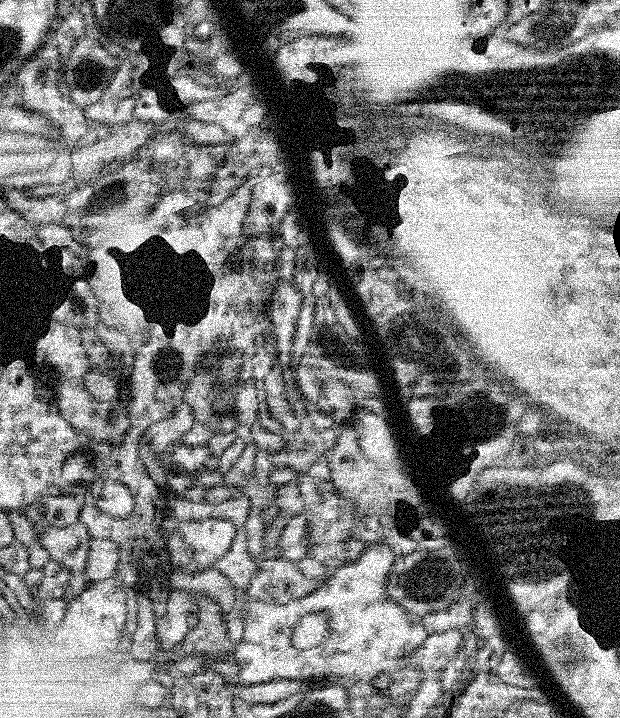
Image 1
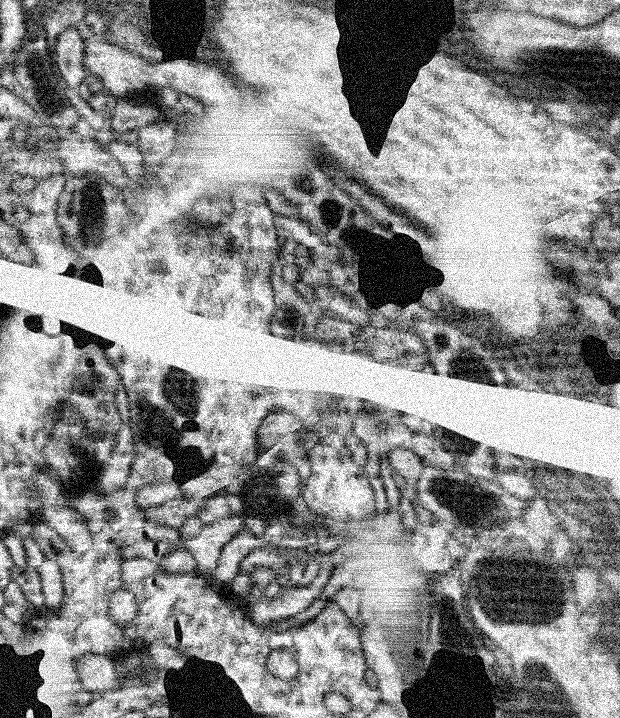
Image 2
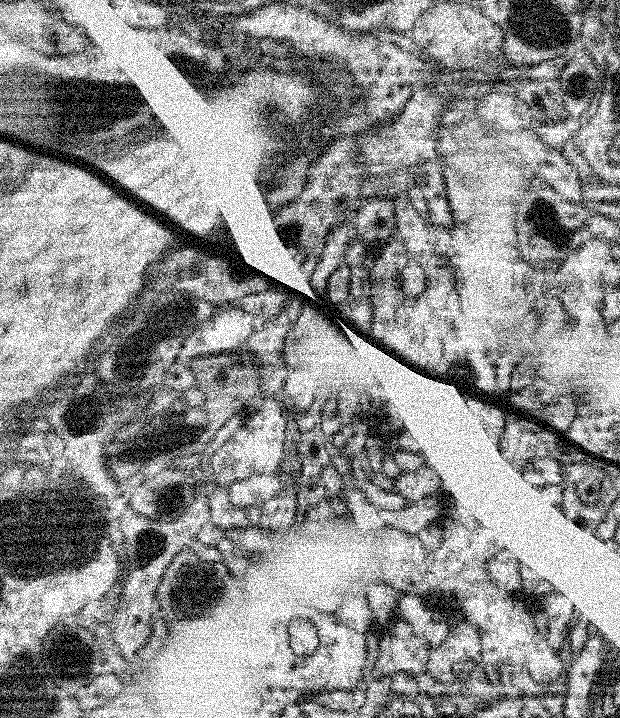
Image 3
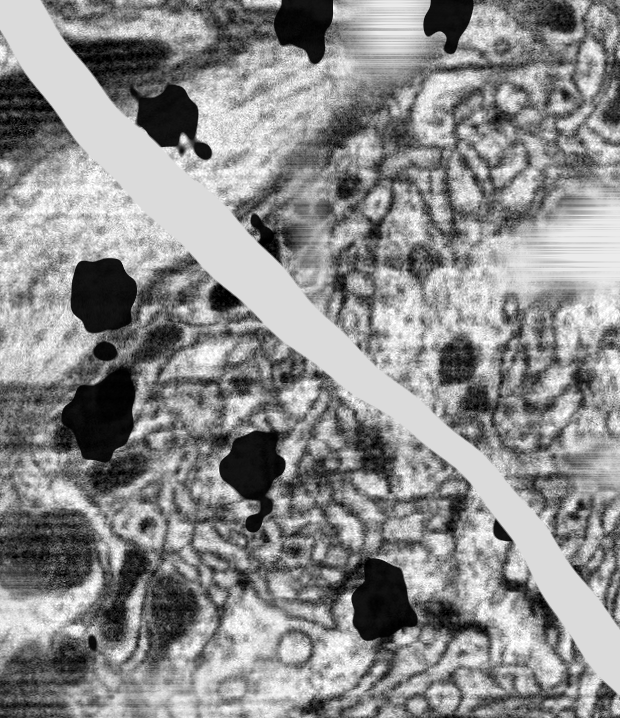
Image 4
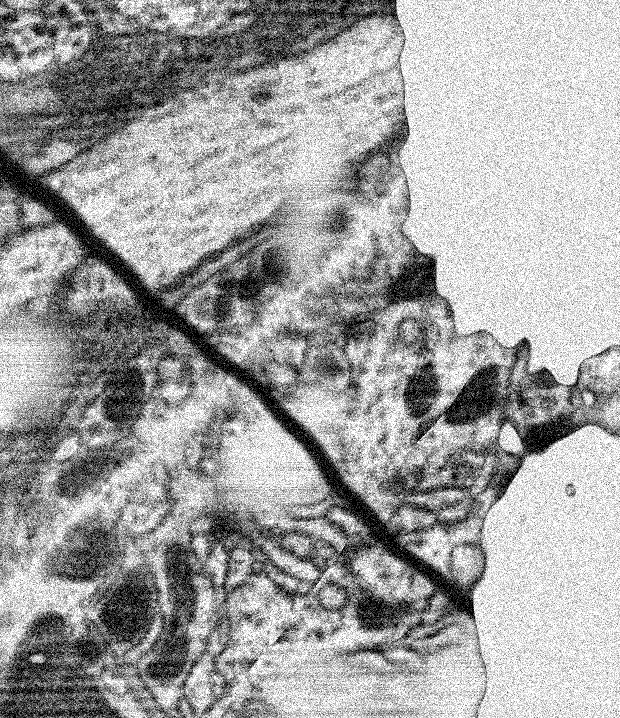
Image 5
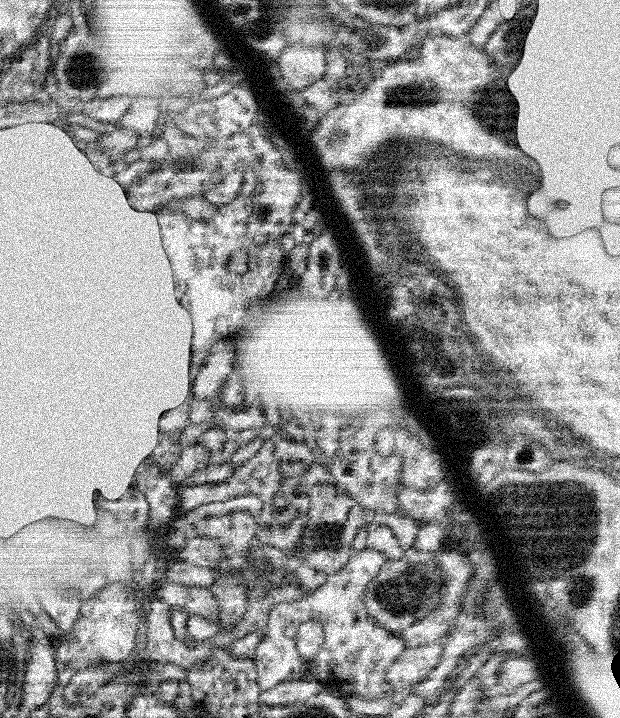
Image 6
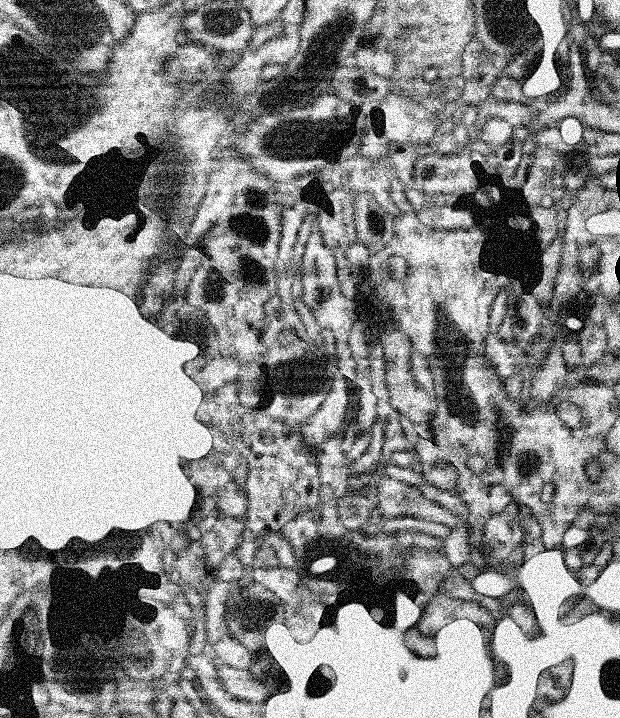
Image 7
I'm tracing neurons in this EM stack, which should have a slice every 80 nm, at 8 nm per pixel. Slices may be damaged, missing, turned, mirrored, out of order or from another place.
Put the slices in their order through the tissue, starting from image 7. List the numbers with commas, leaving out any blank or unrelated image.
7, 6, 1, 3, 4, 2, 5

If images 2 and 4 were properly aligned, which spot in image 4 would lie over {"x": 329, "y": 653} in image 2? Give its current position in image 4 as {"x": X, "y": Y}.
{"x": 242, "y": 636}

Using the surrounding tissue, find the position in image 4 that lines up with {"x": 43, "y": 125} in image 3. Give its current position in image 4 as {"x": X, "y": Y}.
{"x": 45, "y": 117}

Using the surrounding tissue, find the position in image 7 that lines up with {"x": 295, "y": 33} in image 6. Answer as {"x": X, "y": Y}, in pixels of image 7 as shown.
{"x": 290, "y": 10}

